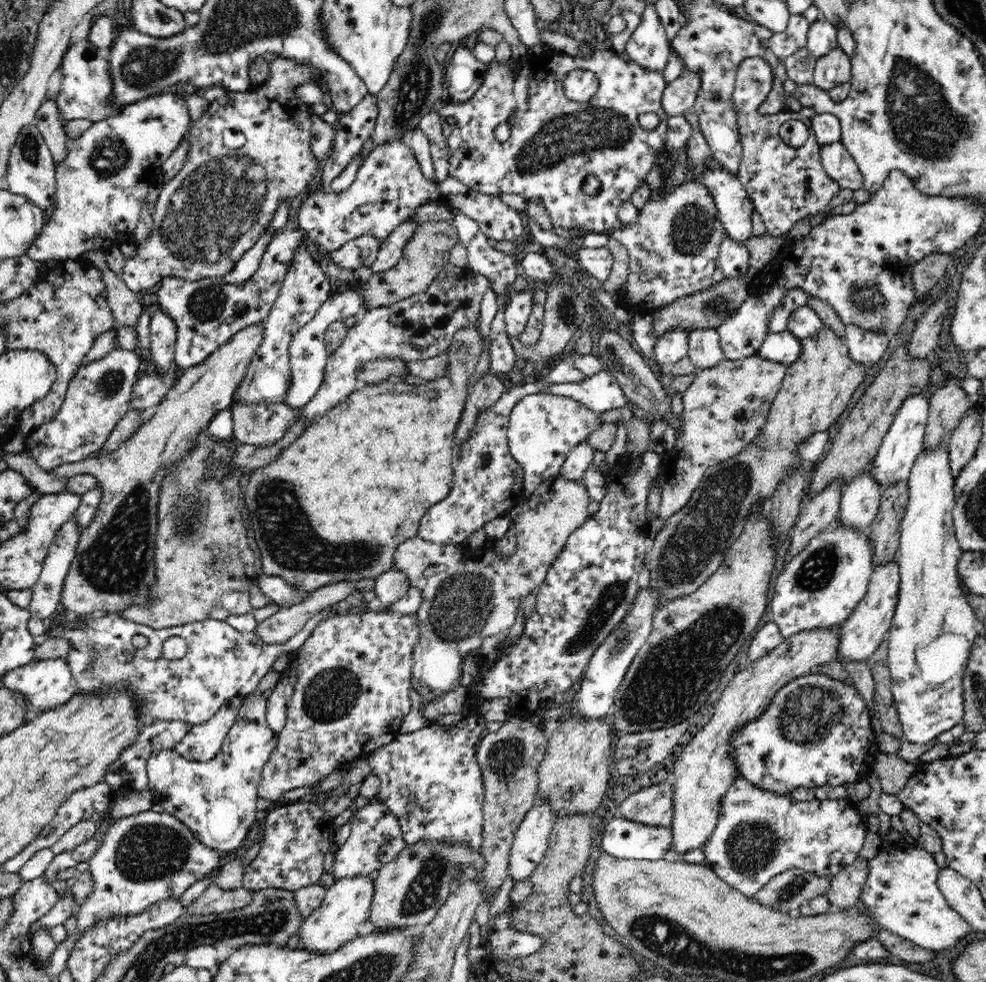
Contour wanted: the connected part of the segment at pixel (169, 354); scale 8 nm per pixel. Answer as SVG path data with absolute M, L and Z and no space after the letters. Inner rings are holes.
M158 306L149 323L149 347L154 371L166 372L174 365L177 332L177 324L171 314Z

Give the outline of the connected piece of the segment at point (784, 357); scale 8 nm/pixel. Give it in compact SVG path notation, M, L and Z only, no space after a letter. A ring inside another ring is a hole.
M785 329L782 332L770 331L759 348L759 355L766 360L791 365L802 354L801 339Z

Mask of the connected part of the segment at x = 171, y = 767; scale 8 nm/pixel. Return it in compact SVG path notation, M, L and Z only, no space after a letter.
M252 693L242 697L237 720L228 731L218 754L210 760L190 760L178 754L175 749L168 749L155 752L147 762L147 790L154 797L154 802L162 804L166 813L186 825L202 845L219 853L228 853L240 848L251 830L250 826L256 822L261 774L279 743L279 733L273 732L266 721L266 700L266 696L253 696Z

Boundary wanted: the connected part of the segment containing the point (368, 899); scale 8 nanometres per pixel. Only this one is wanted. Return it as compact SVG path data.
M374 876L341 878L325 890L322 904L302 921L296 935L300 949L320 955L337 951L344 943L358 937L368 921L368 914L374 894Z

